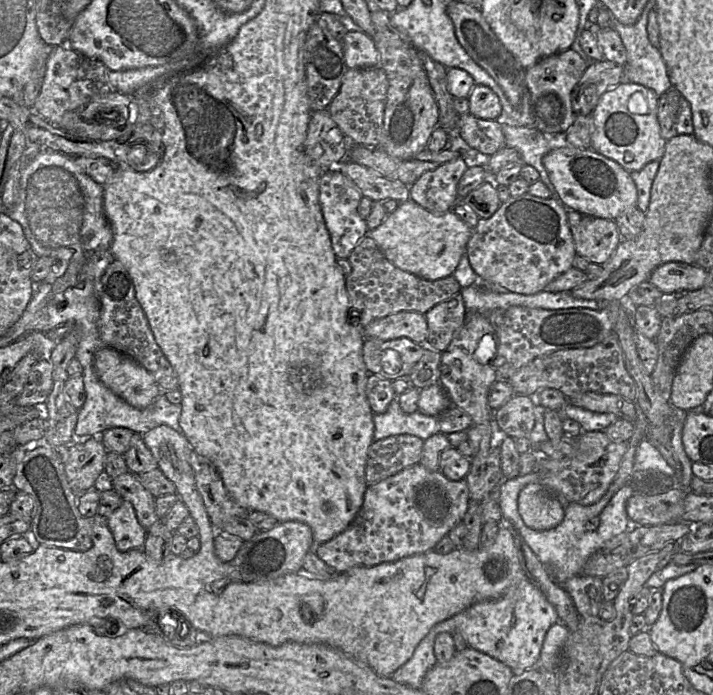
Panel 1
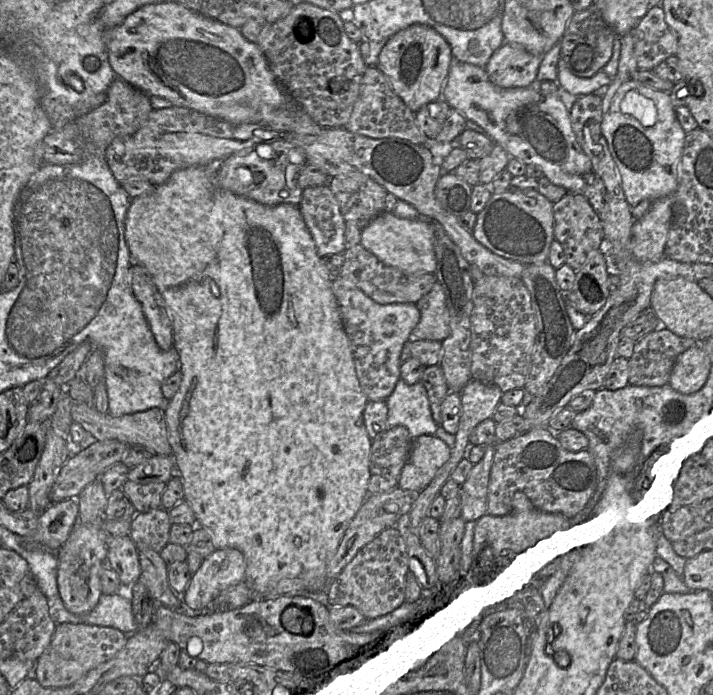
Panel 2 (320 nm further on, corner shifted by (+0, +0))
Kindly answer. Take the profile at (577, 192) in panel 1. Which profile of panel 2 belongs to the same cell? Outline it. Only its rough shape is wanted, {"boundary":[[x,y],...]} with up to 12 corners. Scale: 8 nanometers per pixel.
{"boundary":[[453,60],[442,98],[510,157],[582,193],[593,169],[562,91]]}

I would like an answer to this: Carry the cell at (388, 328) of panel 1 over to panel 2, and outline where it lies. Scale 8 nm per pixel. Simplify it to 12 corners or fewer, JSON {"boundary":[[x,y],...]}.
{"boundary":[[340,276],[332,290],[369,401],[400,379],[421,313],[379,304]]}

